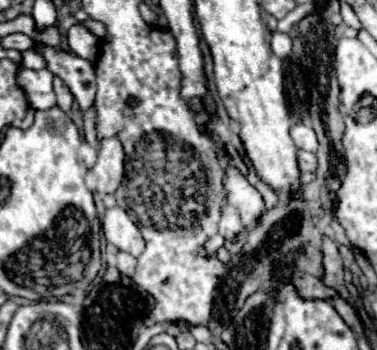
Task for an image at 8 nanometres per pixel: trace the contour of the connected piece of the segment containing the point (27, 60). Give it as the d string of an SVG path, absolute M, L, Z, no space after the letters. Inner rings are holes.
M35 41L35 47L31 47L31 49L27 49L27 51L23 51L21 53L21 65L25 67L25 69L45 69L47 67L47 61L43 59L43 55L41 55L41 49L43 49L45 45L43 43L39 43L39 41Z

